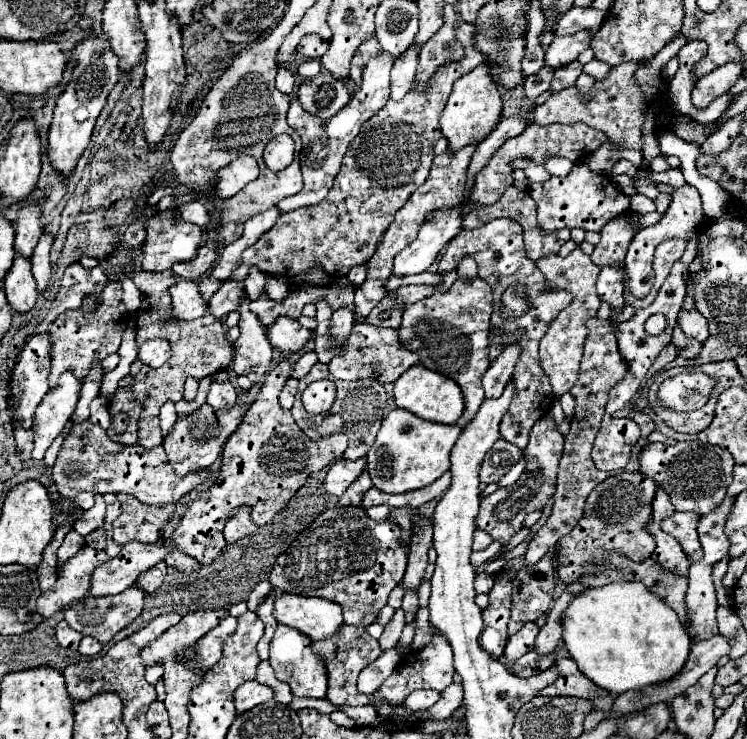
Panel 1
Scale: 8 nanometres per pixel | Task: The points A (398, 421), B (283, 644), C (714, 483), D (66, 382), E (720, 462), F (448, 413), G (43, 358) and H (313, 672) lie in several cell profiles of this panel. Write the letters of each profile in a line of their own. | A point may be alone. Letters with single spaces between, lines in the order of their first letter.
A
B H
C E
D
F
G

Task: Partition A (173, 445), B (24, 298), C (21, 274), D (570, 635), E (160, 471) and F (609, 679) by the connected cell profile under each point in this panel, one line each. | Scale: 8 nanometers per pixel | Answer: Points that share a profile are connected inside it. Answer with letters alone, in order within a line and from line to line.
A
B C
D F
E

